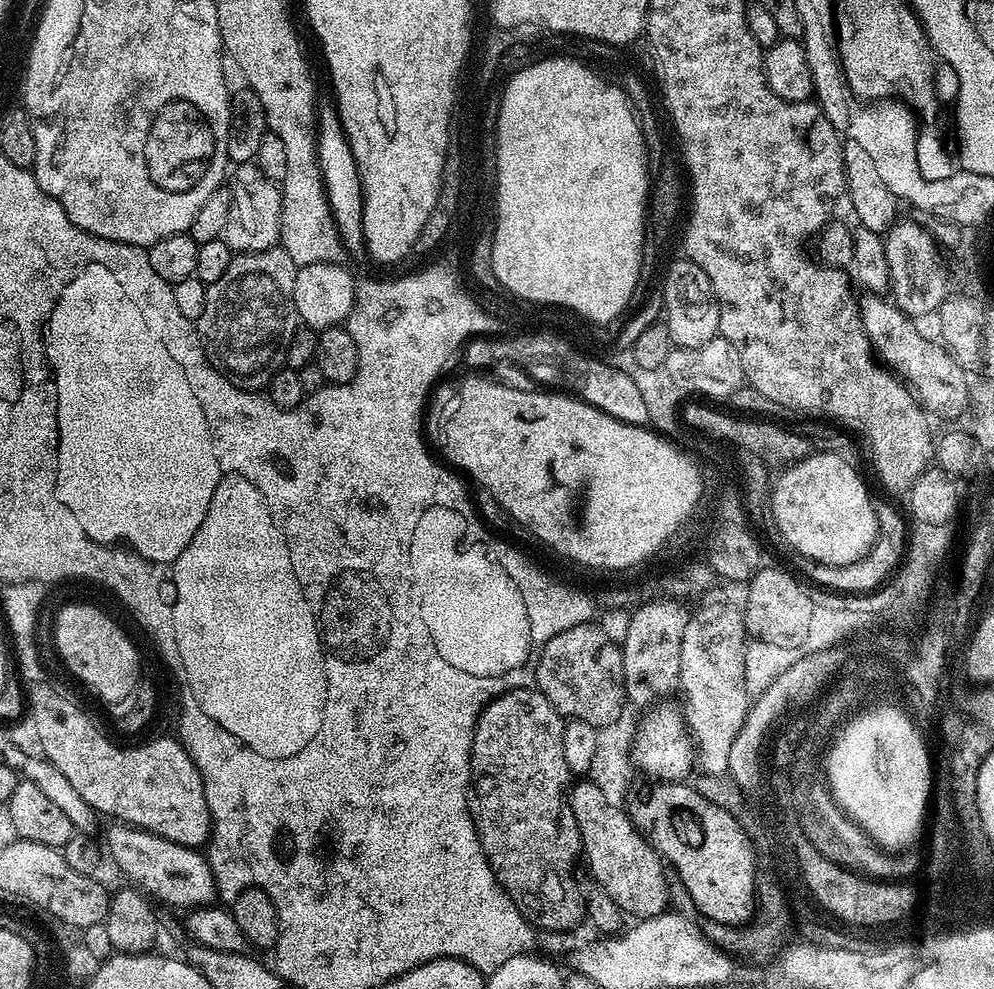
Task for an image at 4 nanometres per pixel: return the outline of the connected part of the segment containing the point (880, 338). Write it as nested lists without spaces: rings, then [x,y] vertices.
[[[866,292],[859,297],[859,301],[863,329],[875,353],[882,356],[881,361],[887,367],[909,383],[921,407],[931,415],[946,418],[963,415],[969,407],[966,370],[953,358],[952,353],[935,339],[926,338],[917,326],[919,323],[883,295]]]

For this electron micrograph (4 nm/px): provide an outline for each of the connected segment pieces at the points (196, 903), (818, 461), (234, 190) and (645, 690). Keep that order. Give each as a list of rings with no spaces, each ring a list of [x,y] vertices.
[[[112,822],[109,825],[102,839],[107,859],[109,856],[116,863],[117,870],[128,879],[125,881],[143,890],[153,901],[161,900],[164,904],[191,910],[211,905],[217,899],[216,879],[203,851],[170,842],[123,822]]]
[[[817,451],[785,469],[775,484],[772,506],[777,530],[805,560],[850,566],[850,562],[862,559],[876,540],[873,497],[851,462],[830,452]]]
[[[255,162],[237,164],[230,172],[230,216],[226,218],[226,230],[222,237],[233,253],[261,252],[277,247],[280,238],[280,215],[282,206],[282,188],[277,181],[266,178]]]
[[[661,598],[644,602],[632,612],[630,630],[622,637],[620,649],[624,667],[624,694],[629,705],[637,704],[640,710],[644,710],[677,691],[682,634],[686,634],[690,615],[689,609],[683,606],[679,599]]]

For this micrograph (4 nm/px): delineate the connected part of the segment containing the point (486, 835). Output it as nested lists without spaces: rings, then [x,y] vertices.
[[[512,686],[501,692],[476,719],[468,798],[476,833],[480,835],[486,858],[496,871],[496,881],[529,920],[552,932],[564,932],[586,916],[585,897],[572,873],[576,868],[576,856],[578,860],[582,849],[578,822],[568,805],[570,773],[562,750],[565,723],[565,717],[535,687]]]

